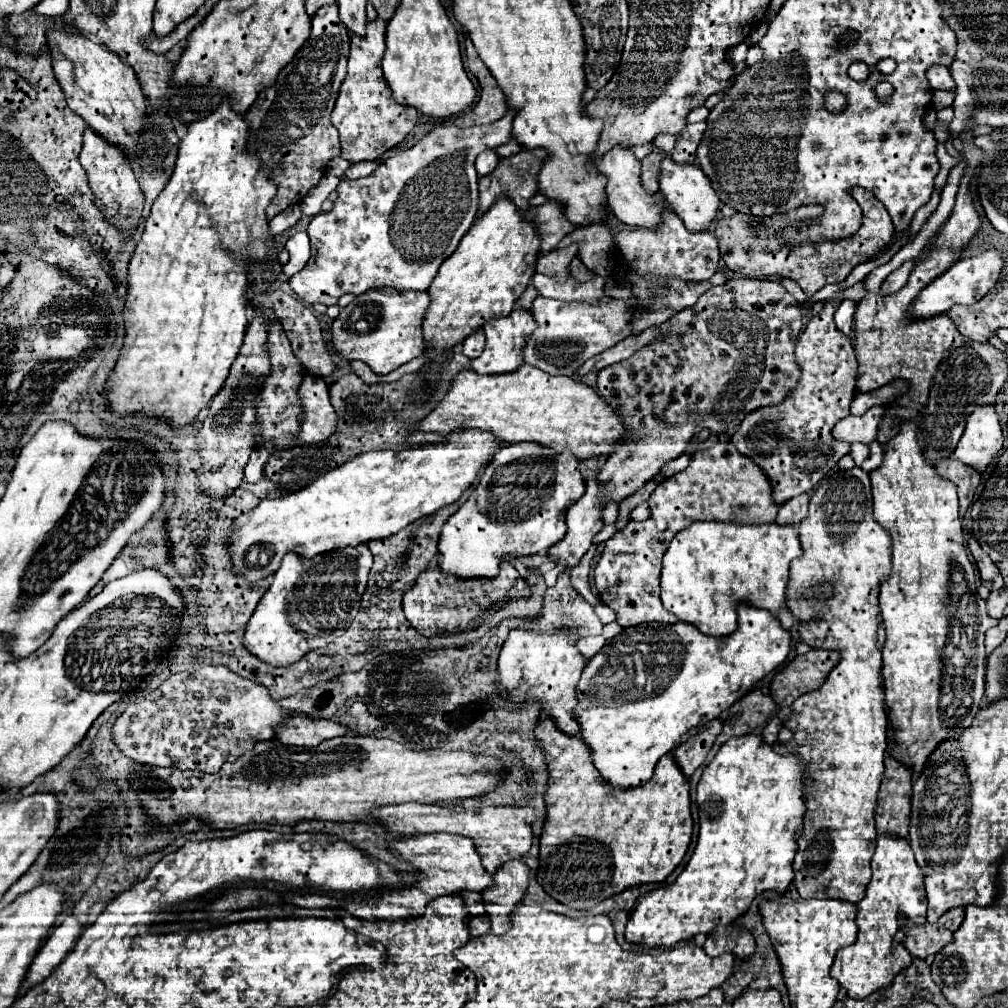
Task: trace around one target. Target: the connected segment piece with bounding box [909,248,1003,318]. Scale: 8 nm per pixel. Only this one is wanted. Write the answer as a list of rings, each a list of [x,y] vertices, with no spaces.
[[[995,248],[983,250],[977,256],[955,262],[945,274],[941,274],[925,290],[921,290],[919,298],[911,306],[909,318],[929,318],[929,316],[937,316],[937,314],[947,312],[953,304],[973,304],[973,302],[981,300],[981,296],[985,296],[997,284],[1001,268],[1003,268],[1003,256]]]

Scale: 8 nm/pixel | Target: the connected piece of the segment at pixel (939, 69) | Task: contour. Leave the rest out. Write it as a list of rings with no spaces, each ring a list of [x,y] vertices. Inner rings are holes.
[[[931,66],[927,70],[927,78],[929,78],[929,84],[937,90],[953,90],[955,88],[955,82],[949,74],[949,70],[945,66]]]

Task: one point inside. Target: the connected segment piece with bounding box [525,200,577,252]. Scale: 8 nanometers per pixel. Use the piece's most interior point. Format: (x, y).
(550, 219)

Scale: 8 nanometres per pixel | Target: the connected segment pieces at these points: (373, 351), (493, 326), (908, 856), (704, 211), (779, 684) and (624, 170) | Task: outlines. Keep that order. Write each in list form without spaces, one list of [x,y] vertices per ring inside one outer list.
[[[377,288],[359,294],[335,318],[331,326],[333,346],[345,360],[363,360],[375,374],[389,374],[401,364],[423,354],[425,338],[421,324],[429,304],[429,292],[417,290],[399,292],[393,288]]]
[[[515,308],[509,316],[503,318],[493,318],[491,322],[485,322],[485,336],[487,336],[487,344],[485,350],[481,352],[479,358],[471,360],[471,368],[479,374],[503,374],[503,372],[513,372],[523,364],[521,358],[521,348],[525,346],[527,338],[531,336],[531,332],[535,330],[537,322],[533,320],[533,314],[529,310],[521,310]]]
[[[879,834],[871,870],[873,876],[865,898],[857,904],[857,940],[853,946],[837,950],[835,962],[831,966],[831,976],[837,978],[837,982],[847,990],[851,998],[865,998],[871,992],[889,986],[893,976],[911,964],[911,954],[905,950],[903,942],[895,944],[895,934],[901,926],[897,914],[901,912],[909,920],[923,924],[927,912],[925,878],[921,876],[921,866],[917,866],[907,838],[895,834]]]
[[[663,152],[663,160],[661,160],[661,174],[659,174],[659,188],[667,200],[667,204],[681,216],[681,220],[685,222],[685,226],[689,230],[707,230],[709,222],[715,218],[717,214],[717,206],[719,206],[719,198],[715,194],[715,190],[711,188],[709,178],[705,178],[705,172],[701,170],[701,166],[697,164],[679,164],[671,158],[671,154]]]
[[[813,648],[807,654],[795,656],[781,670],[775,672],[771,682],[771,696],[779,706],[791,706],[797,696],[815,690],[839,662],[837,652]]]
[[[613,146],[613,150],[609,150],[609,154],[603,154],[601,162],[597,164],[599,174],[603,174],[607,178],[607,186],[605,186],[605,194],[607,194],[607,206],[609,210],[625,224],[629,226],[657,226],[661,222],[661,206],[663,202],[657,202],[651,194],[647,194],[641,188],[641,164],[635,158],[635,154],[627,148],[627,146]]]

